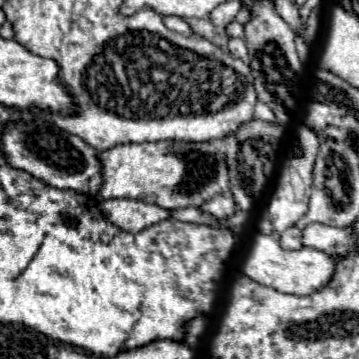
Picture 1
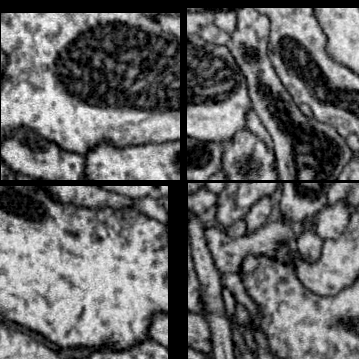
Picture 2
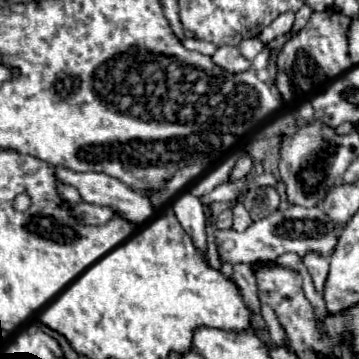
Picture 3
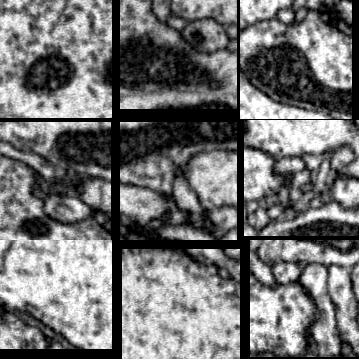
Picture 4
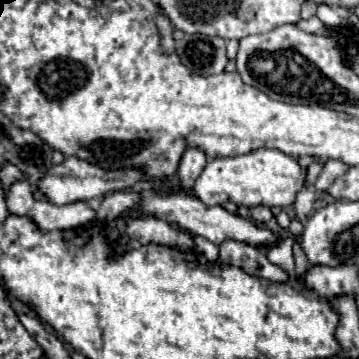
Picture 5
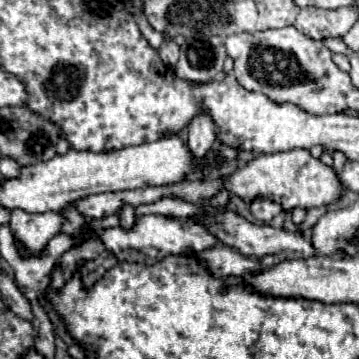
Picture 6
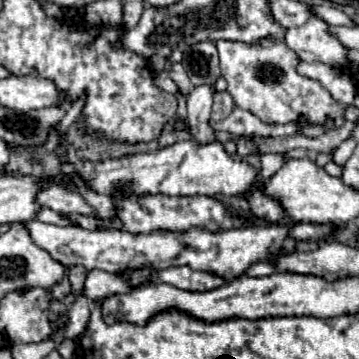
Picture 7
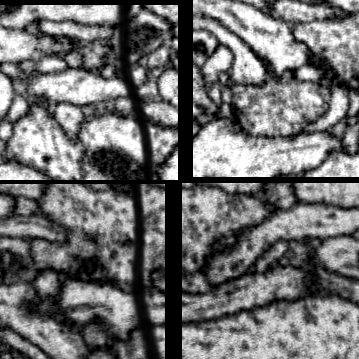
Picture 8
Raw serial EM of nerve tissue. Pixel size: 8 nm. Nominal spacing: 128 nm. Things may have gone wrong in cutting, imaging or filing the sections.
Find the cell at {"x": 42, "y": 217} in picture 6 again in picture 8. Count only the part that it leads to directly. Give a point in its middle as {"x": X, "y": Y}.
{"x": 6, "y": 260}

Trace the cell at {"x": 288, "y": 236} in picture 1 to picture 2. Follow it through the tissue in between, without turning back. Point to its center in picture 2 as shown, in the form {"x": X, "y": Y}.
{"x": 311, "y": 244}

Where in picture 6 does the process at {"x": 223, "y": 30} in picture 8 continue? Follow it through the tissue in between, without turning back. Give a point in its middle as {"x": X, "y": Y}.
{"x": 288, "y": 68}

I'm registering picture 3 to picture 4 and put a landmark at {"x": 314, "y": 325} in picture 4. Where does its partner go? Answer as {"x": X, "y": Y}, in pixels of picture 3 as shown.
{"x": 294, "y": 316}

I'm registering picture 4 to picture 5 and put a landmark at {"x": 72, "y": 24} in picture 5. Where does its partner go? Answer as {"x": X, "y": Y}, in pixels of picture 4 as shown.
{"x": 64, "y": 21}

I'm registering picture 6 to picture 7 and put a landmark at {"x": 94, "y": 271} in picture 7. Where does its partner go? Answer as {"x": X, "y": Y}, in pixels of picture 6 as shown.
{"x": 102, "y": 263}

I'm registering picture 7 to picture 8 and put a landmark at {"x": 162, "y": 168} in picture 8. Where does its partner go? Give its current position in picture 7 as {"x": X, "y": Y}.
{"x": 172, "y": 172}

